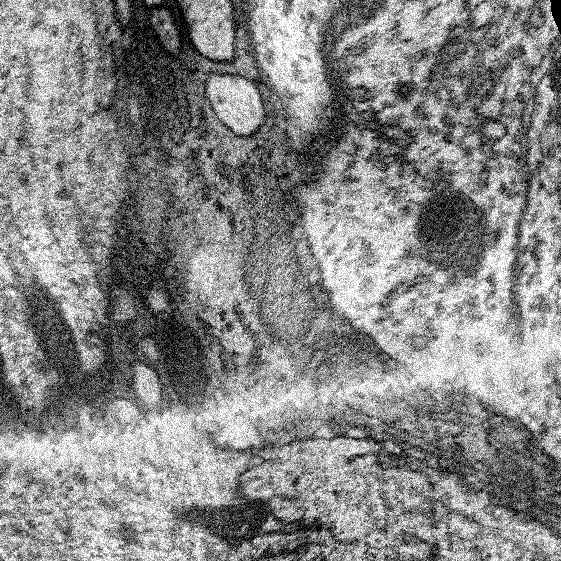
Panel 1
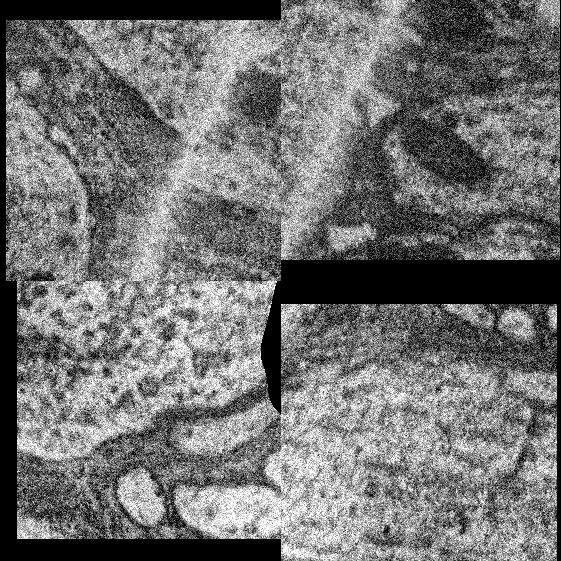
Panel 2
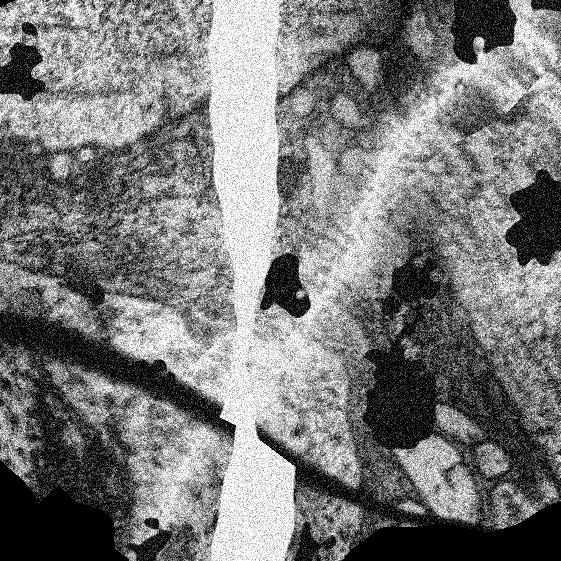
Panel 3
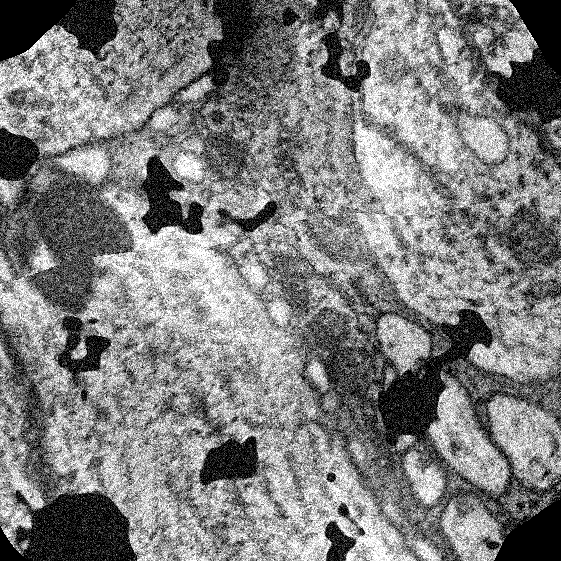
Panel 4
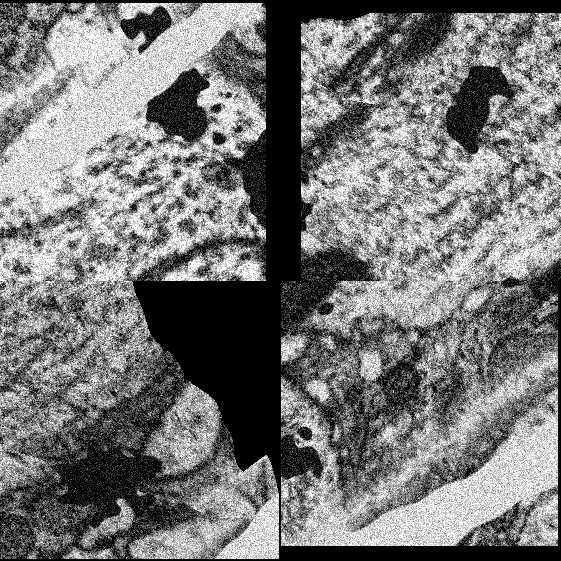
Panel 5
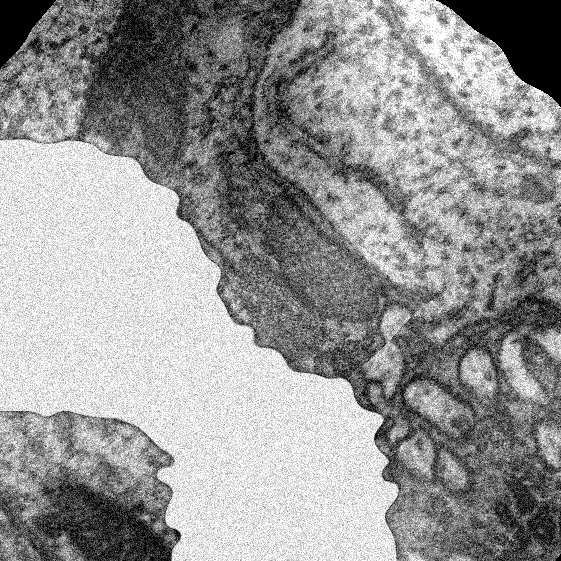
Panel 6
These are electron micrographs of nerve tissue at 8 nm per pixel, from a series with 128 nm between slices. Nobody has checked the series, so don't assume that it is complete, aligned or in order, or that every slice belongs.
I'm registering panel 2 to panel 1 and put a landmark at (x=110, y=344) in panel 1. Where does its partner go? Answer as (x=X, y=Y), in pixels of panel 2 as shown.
(x=480, y=115)

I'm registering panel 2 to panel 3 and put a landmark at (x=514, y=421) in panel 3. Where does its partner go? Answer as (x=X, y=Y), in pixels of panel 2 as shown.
(x=477, y=346)

